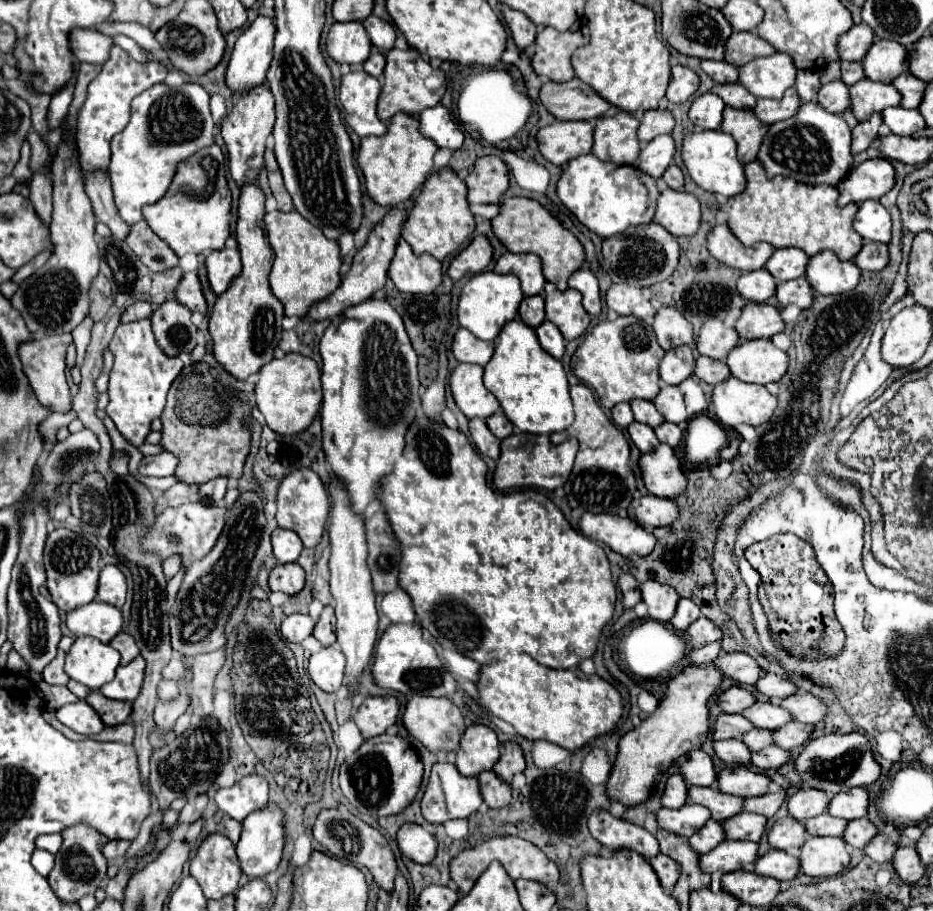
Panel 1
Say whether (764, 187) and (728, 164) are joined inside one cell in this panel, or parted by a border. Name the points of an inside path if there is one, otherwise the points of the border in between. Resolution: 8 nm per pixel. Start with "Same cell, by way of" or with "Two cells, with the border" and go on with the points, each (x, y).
Two cells, with the border (728, 198), (737, 196), (746, 189), (747, 180), (745, 177), (744, 165)

